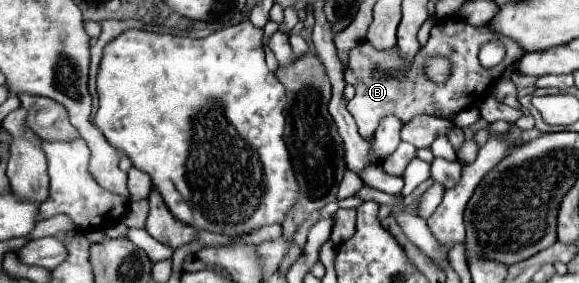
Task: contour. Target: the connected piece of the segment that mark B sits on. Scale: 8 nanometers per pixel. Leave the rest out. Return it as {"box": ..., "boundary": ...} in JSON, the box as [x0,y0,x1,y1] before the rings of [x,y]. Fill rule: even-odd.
{"box":[345,16,525,138],"boundary":[[[457,16],[435,22],[435,26],[431,28],[427,46],[423,50],[419,50],[411,68],[405,72],[405,76],[395,74],[395,72],[403,72],[403,60],[397,56],[395,48],[389,52],[375,52],[375,50],[371,50],[371,46],[367,46],[367,42],[361,42],[359,46],[355,46],[353,50],[347,52],[345,82],[355,86],[355,90],[357,90],[355,98],[349,100],[349,104],[347,104],[347,110],[353,114],[357,126],[359,126],[359,134],[363,138],[373,138],[373,132],[377,130],[383,114],[395,114],[395,116],[399,116],[399,120],[403,124],[407,124],[413,116],[419,116],[419,114],[451,116],[451,114],[457,114],[469,106],[473,106],[475,96],[483,98],[487,94],[489,86],[493,86],[499,80],[501,72],[507,66],[511,66],[513,62],[517,62],[523,54],[525,54],[525,50],[519,46],[519,42],[515,42],[503,34],[497,34],[493,30],[493,26],[489,26],[489,24],[473,26]],[[493,38],[499,38],[505,44],[507,56],[503,58],[501,64],[497,64],[493,68],[483,68],[479,64],[477,54],[479,54],[481,44],[487,40],[493,40]],[[433,56],[443,56],[451,62],[449,80],[443,84],[435,84],[433,80],[427,80],[427,76],[423,74],[425,60],[433,58]]]}

